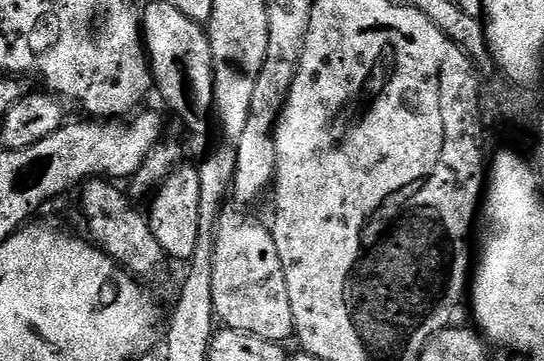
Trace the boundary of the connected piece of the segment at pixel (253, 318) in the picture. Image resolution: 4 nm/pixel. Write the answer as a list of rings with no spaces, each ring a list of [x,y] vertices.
[[[231,211],[225,212],[223,217],[221,218],[218,230],[216,232],[216,251],[214,253],[214,279],[212,280],[212,294],[214,295],[214,307],[216,308],[216,316],[218,318],[219,324],[221,326],[227,327],[229,329],[233,329],[234,331],[242,331],[243,333],[249,333],[250,335],[258,335],[258,339],[266,339],[267,341],[279,341],[281,343],[287,342],[287,337],[290,338],[295,334],[296,331],[296,323],[294,321],[294,307],[290,303],[290,287],[286,283],[286,271],[282,267],[282,259],[278,255],[278,247],[274,243],[274,239],[272,238],[271,228],[267,224],[259,225],[258,222],[255,221],[252,217],[247,217],[244,213],[231,213]]]

